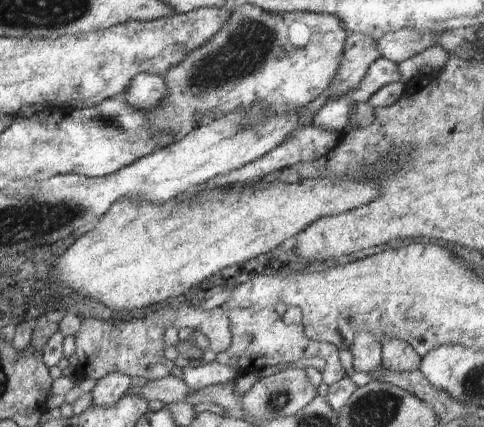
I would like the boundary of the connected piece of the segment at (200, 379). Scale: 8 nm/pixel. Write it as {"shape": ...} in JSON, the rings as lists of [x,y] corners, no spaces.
{"shape":[[[218,360],[201,367],[186,366],[182,369],[182,372],[181,379],[188,385],[191,391],[197,391],[218,383],[234,381],[239,376],[239,372],[236,369],[222,364]]]}

